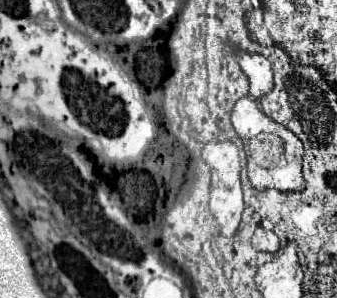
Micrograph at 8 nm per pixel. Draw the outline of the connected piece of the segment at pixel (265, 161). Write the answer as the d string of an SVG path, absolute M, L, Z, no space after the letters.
M241 108L241 116L231 116L235 132L241 136L247 152L247 170L249 180L255 188L275 188L281 192L301 192L305 188L305 180L301 174L301 160L305 148L301 140L289 132L283 124L277 124L273 118L259 112L245 112Z

